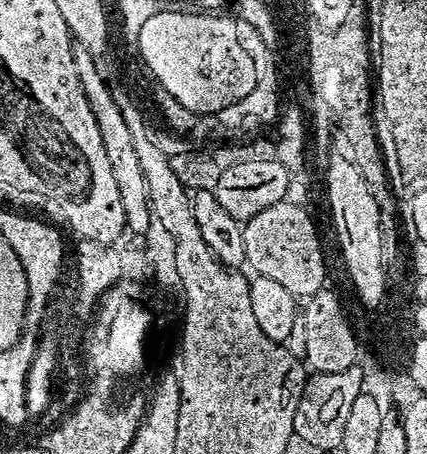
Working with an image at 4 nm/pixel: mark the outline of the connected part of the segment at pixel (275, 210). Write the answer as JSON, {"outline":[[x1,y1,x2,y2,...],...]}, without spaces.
{"outline":[[285,200,272,208,264,208,256,216,245,219,242,227,244,236,245,265,268,280,277,280,283,288,288,288,299,300,309,299,326,282,326,262,322,259,322,246,318,243,318,230,307,211]]}

